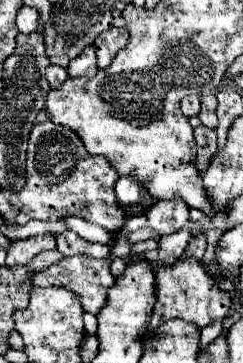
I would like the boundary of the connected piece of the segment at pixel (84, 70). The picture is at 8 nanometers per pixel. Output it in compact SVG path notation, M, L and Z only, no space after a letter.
M88 46L86 50L82 50L82 54L78 58L74 58L68 66L66 66L66 72L70 78L74 76L84 76L84 78L92 78L96 74L98 66L96 66L96 54L94 54L94 48Z

